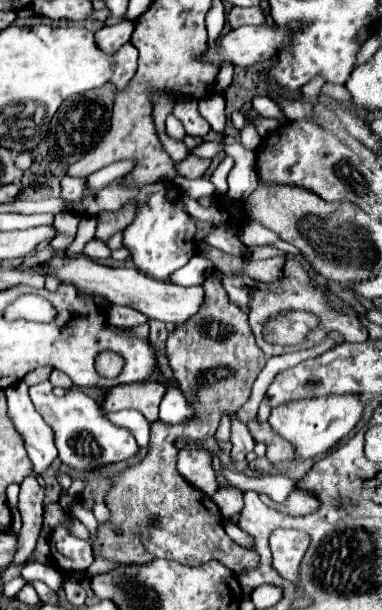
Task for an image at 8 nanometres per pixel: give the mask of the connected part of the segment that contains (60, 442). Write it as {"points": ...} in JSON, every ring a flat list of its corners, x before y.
{"points":[[50,381,35,384,29,388,31,402,35,410,43,416,43,420,53,428,55,432,55,446,59,450,61,462,67,466,87,474,89,470,109,464,109,462,119,462,127,460,137,454,139,446,135,438,125,430,115,424,111,424,97,408,97,402,87,396,81,388,69,388,65,396,55,396,53,386]]}

